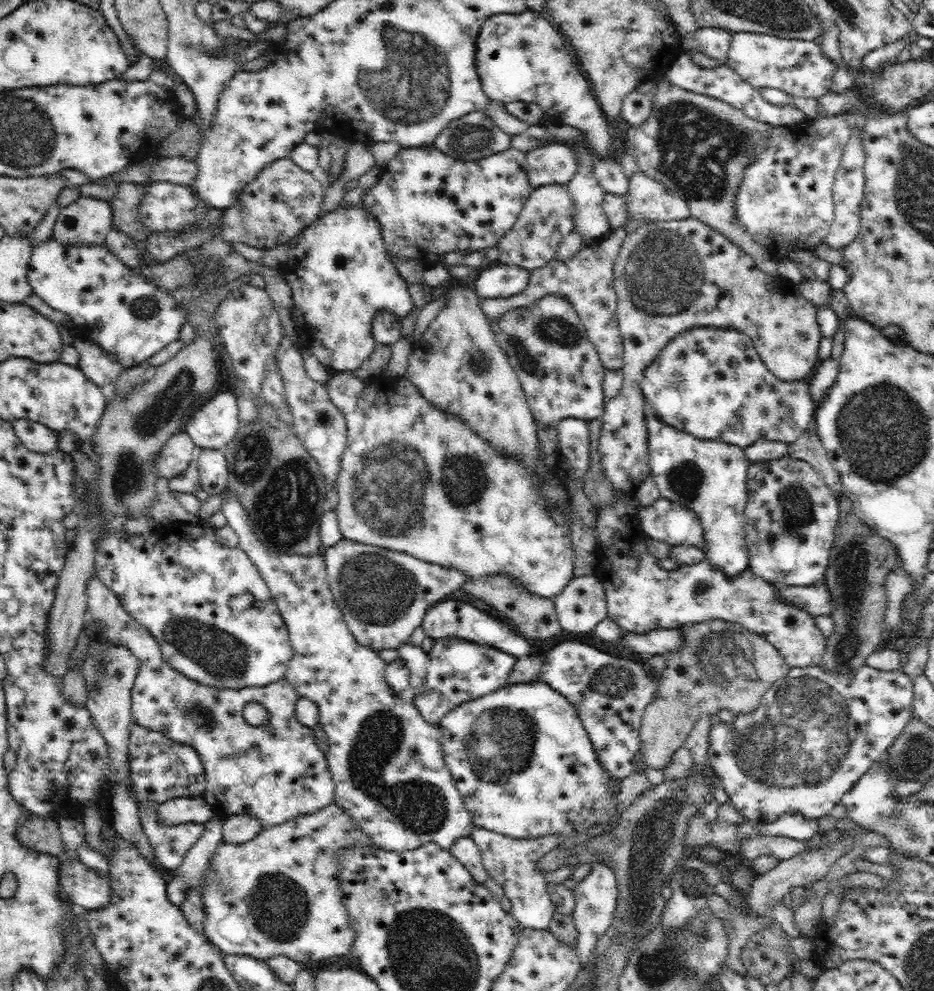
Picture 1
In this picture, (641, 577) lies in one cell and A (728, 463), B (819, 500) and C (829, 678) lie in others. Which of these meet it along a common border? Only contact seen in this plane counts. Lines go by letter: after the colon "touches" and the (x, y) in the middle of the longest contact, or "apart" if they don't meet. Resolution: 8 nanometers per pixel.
A: touches (723, 570)
B: touches (761, 577)
C: touches (805, 665)

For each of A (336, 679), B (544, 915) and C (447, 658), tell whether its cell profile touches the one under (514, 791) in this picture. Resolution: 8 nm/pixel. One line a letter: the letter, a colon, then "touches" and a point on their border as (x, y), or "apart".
A: touches (452, 777)
B: touches (518, 837)
C: touches (471, 699)

